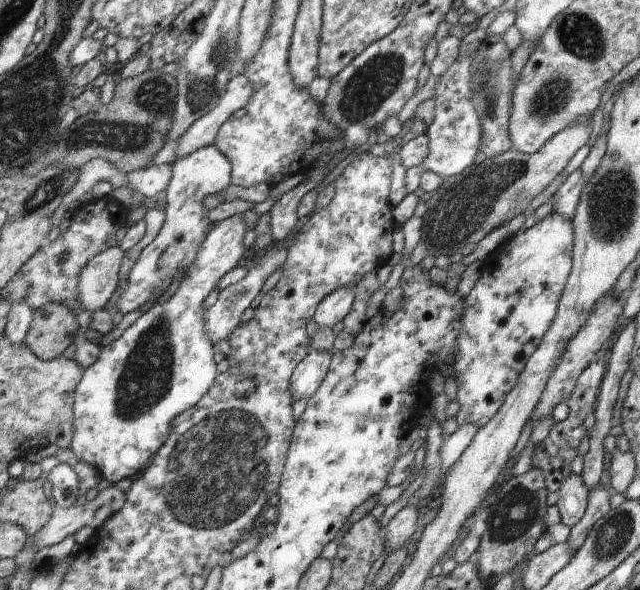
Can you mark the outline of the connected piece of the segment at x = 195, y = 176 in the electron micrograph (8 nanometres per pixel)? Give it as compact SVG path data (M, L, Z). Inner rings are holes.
M215 145L201 147L199 151L177 159L172 164L172 179L169 183L166 197L165 221L159 234L143 251L134 263L127 278L127 285L123 293L119 293L119 299L115 301L114 312L129 313L144 305L161 291L166 291L171 285L172 279L179 271L187 275L191 265L195 263L195 257L203 239L210 231L212 225L207 219L207 210L203 207L203 199L207 195L219 194L225 191L231 184L231 163Z

